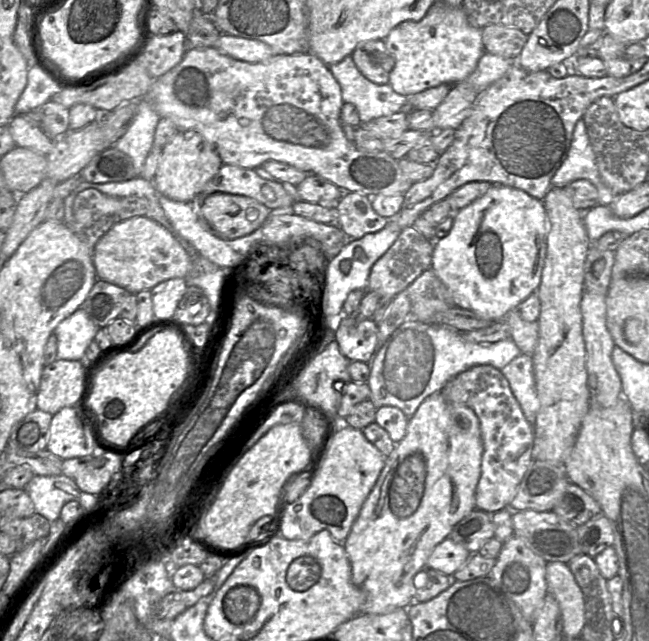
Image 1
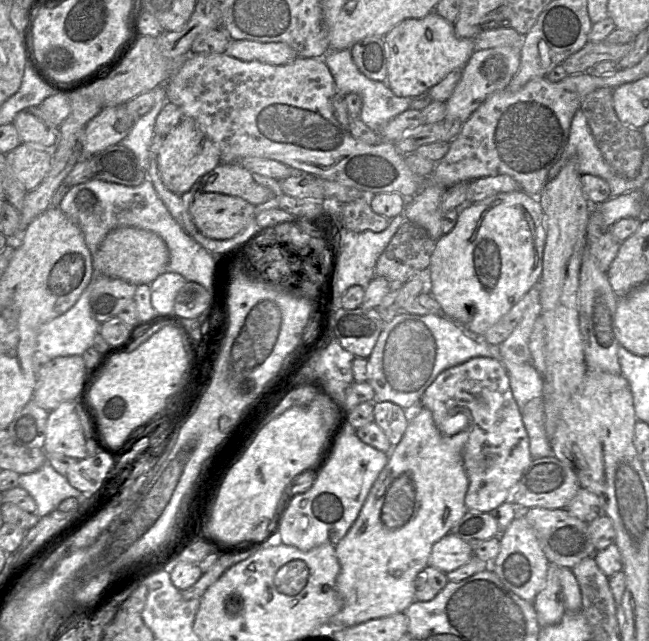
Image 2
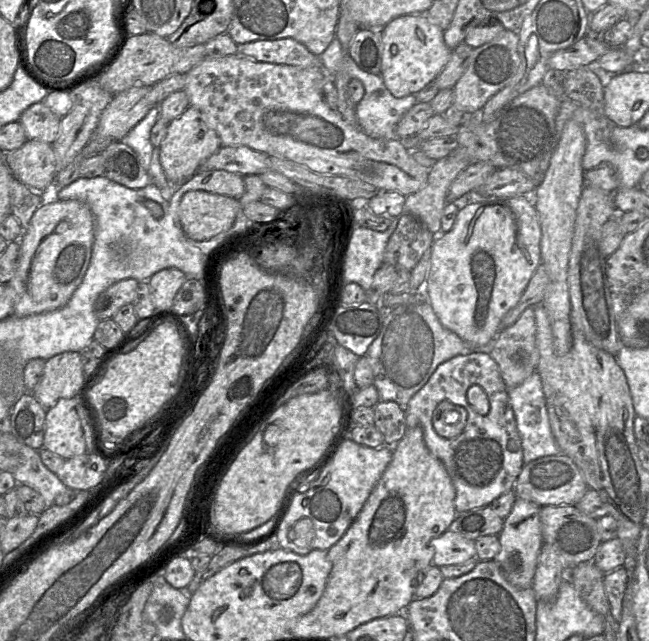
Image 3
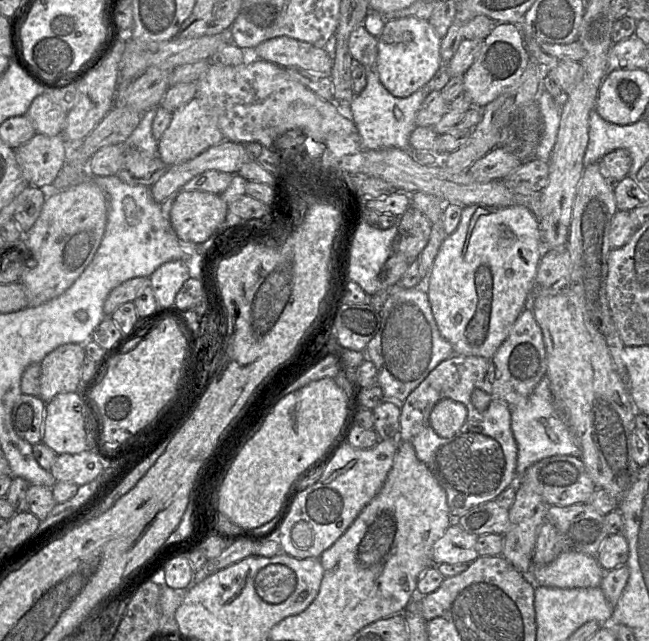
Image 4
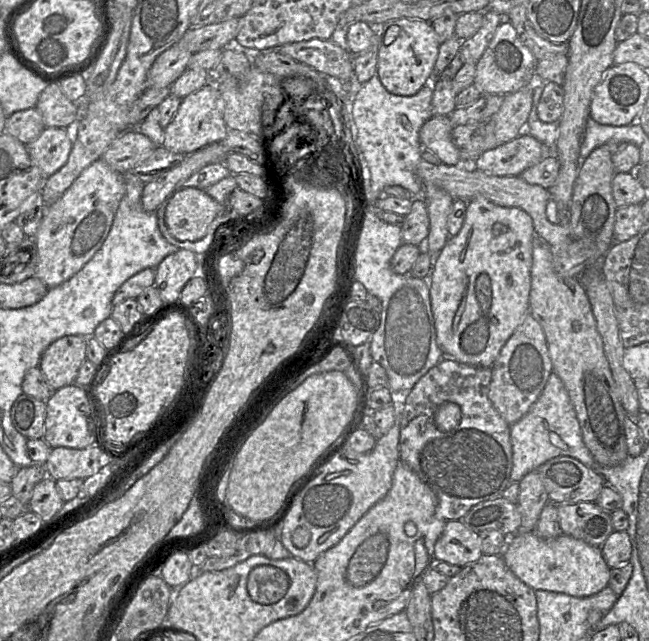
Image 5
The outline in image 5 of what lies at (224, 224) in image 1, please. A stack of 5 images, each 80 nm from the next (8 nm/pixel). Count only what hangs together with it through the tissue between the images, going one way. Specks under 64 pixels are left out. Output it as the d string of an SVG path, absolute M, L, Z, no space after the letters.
M179 188L169 197L165 223L170 234L179 241L202 239L220 212L220 204L203 189Z

